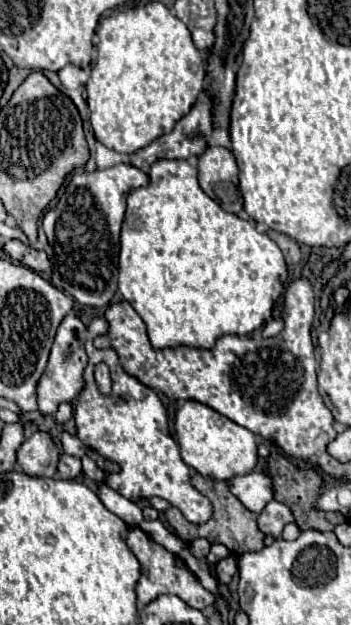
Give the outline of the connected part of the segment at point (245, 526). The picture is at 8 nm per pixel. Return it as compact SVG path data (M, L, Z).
M194 474L192 476L192 486L196 490L200 490L202 494L206 494L214 506L214 514L212 518L202 524L202 526L196 526L196 524L190 524L178 508L168 508L164 512L168 524L174 528L174 532L180 536L180 540L184 540L186 544L194 542L196 538L206 538L214 544L224 544L232 554L244 554L244 552L258 552L264 548L264 534L258 530L258 524L256 524L256 514L250 512L230 490L228 490L228 484L226 482L218 482L218 480L206 480L204 476L200 474Z

